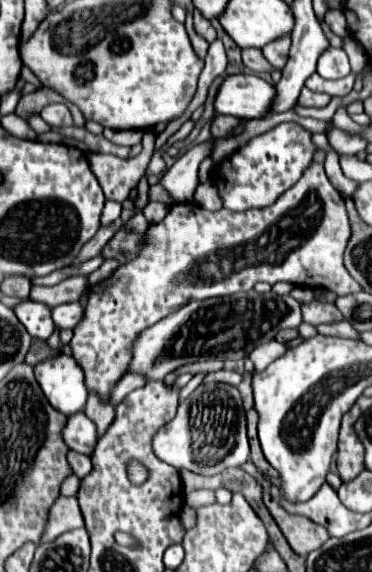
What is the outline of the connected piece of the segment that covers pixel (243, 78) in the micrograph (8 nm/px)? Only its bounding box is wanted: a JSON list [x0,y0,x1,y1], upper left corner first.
[214,75,274,119]

